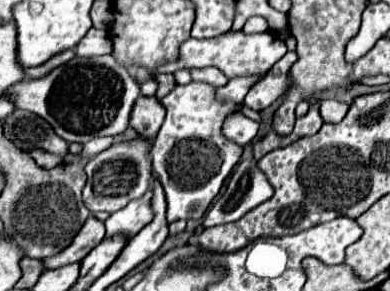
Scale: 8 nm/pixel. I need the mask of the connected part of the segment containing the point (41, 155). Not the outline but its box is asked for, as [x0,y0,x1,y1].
[28,150,62,168]

